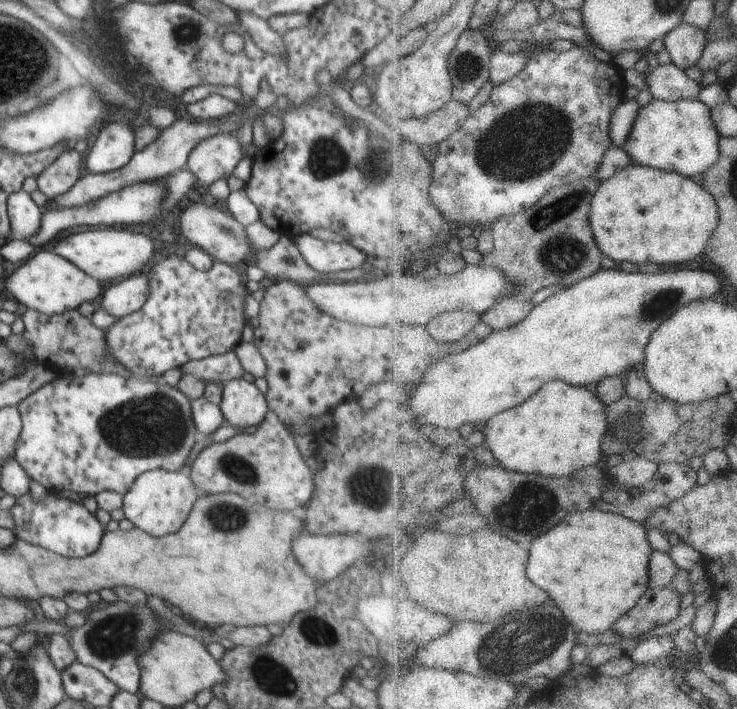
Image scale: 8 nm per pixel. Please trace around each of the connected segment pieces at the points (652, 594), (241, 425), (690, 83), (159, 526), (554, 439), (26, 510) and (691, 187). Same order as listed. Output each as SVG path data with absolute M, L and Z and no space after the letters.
M671 586L664 589L650 588L638 607L628 612L613 630L627 639L656 631L656 628L676 620L682 614L682 600L683 594Z
M242 377L223 385L219 408L227 423L241 431L254 430L269 410L265 394Z
M675 63L651 69L649 83L656 99L664 101L680 101L698 99L702 92L702 84L698 84L690 74Z
M155 469L144 472L132 484L129 492L123 497L122 510L134 527L154 537L175 534L183 528L192 513L197 500L195 485L188 474L180 471Z
M558 380L546 384L546 388L538 392L538 396L532 396L520 408L497 415L481 429L486 436L486 446L507 470L518 473L538 473L562 479L607 459L603 447L610 431L609 408L597 392L594 393L588 387L574 386Z
M49 492L49 497L44 502L36 502L31 499L30 494L16 497L16 505L10 510L14 515L16 526L15 534L19 539L32 545L39 545L48 551L57 553L67 558L81 558L93 554L98 550L103 538L104 530L97 520L97 516L92 515L84 505L68 499L58 497L57 492Z
M635 164L603 182L601 190L593 201L591 224L599 248L609 261L640 264L658 264L668 268L675 264L686 264L700 258L721 227L721 209L717 198L707 192L696 180L683 176L680 172Z

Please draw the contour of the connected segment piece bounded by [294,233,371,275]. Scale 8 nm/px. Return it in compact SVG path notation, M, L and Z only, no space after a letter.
M305 233L294 238L294 244L306 264L322 275L336 274L341 270L352 270L371 263L366 253L348 242L326 242Z

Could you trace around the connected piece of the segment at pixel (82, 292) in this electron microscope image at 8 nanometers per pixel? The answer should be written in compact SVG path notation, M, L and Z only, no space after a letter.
M40 250L25 263L9 267L7 277L6 291L14 297L13 300L46 315L79 310L83 303L93 301L105 288L98 280L50 250Z

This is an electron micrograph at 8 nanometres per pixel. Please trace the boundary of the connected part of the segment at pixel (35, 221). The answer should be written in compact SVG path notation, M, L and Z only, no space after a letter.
M22 189L13 193L7 201L7 212L13 239L27 241L39 232L44 209L31 200L28 192Z

